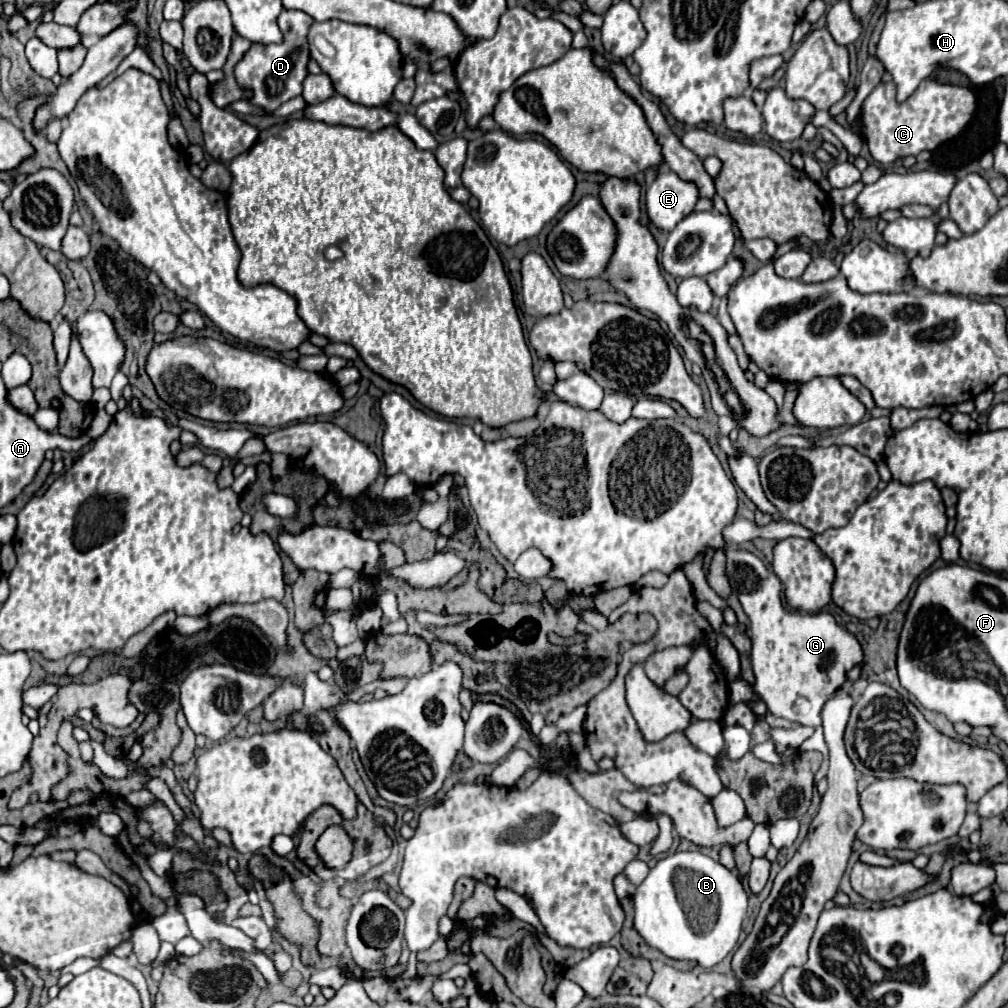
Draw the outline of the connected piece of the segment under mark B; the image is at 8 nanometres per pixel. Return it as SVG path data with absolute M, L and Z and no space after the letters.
M676 851L662 857L634 893L634 927L650 947L672 959L690 959L710 969L738 943L748 895L738 875L702 851Z

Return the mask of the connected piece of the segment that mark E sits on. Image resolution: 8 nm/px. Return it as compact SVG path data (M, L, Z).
M674 171L658 173L656 181L646 191L646 213L662 231L672 231L680 219L690 215L700 199L694 181L680 179Z

